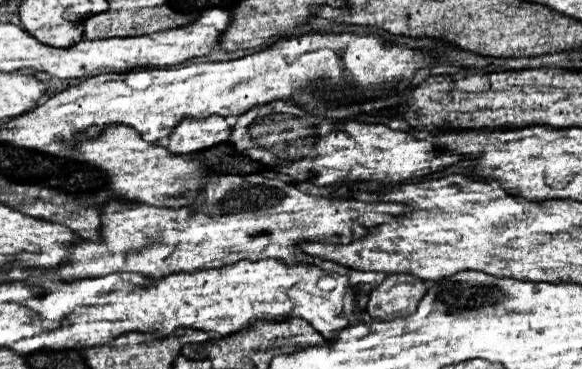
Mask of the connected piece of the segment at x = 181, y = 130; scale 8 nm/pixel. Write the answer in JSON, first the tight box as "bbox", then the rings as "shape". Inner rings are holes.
{"bbox":[168,115,232,155],"shape":[[[220,115],[210,119],[184,119],[170,135],[168,151],[174,155],[192,155],[228,141],[232,127]]]}

